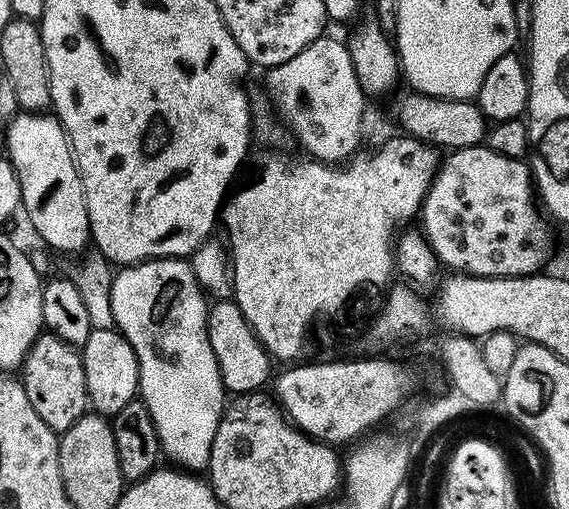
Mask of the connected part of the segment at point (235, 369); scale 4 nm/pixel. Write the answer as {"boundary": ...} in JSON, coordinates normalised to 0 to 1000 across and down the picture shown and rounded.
{"boundary":[[[397,587],[367,603],[367,664],[371,690],[378,690],[378,705],[385,713],[388,750],[395,754],[404,774],[422,776],[464,766],[466,754],[475,754],[473,715],[476,703],[448,648],[438,640],[434,625],[424,617],[415,591]]]}

